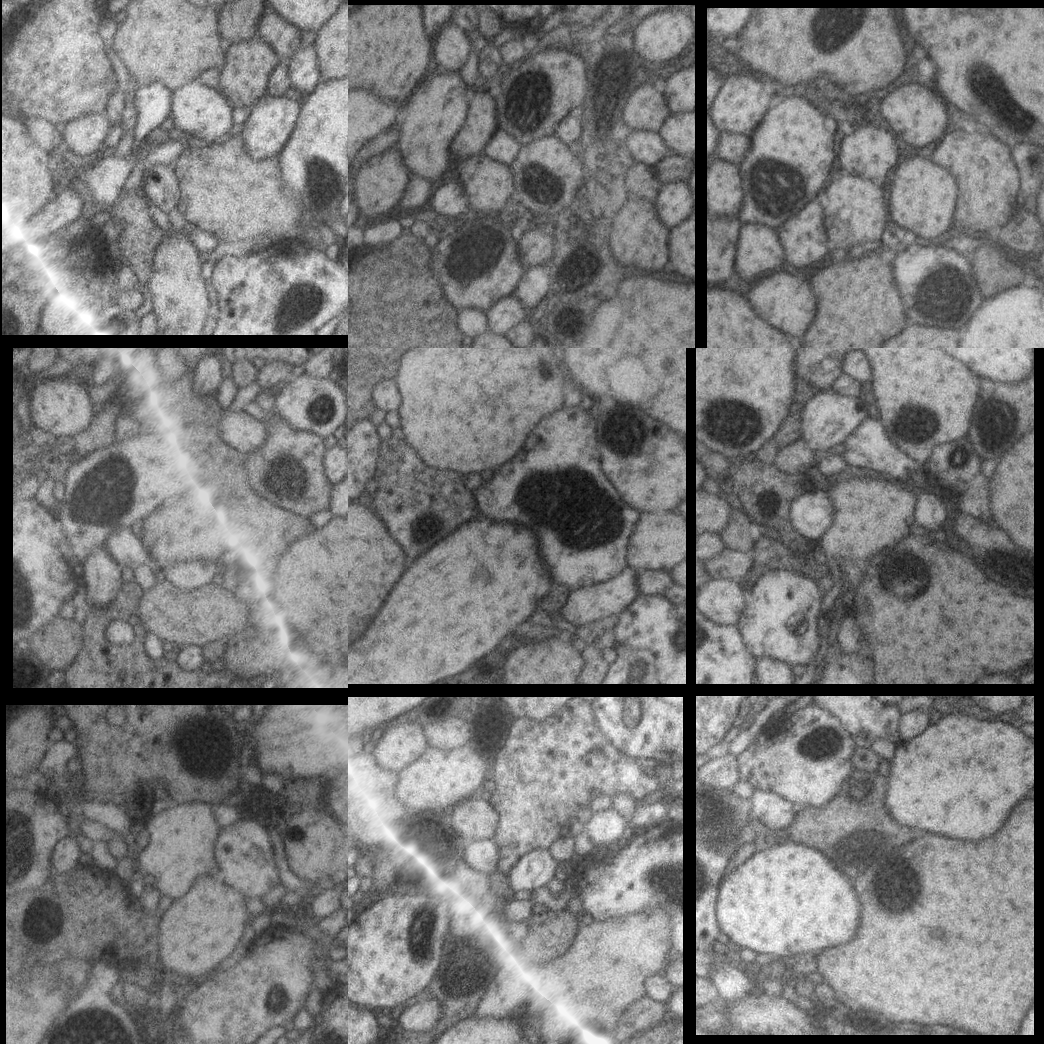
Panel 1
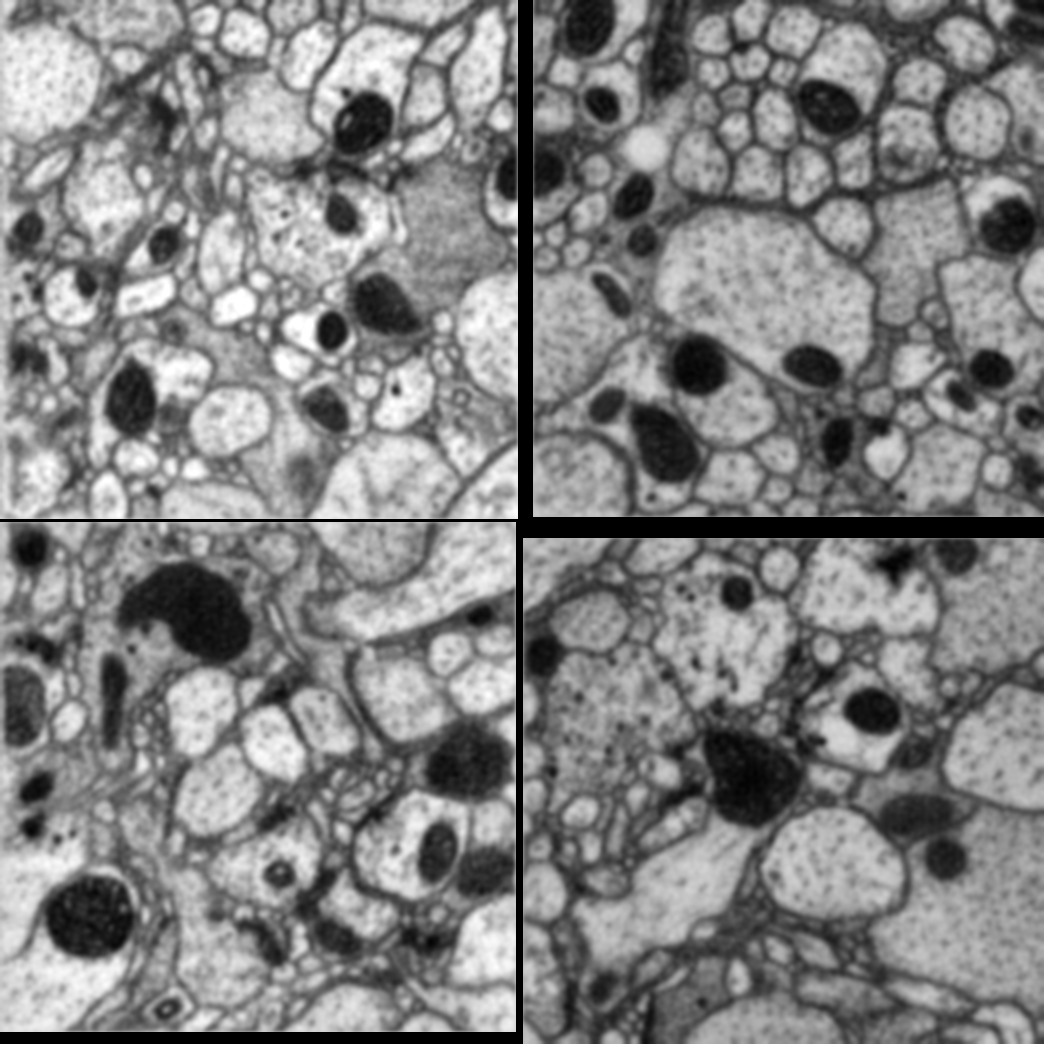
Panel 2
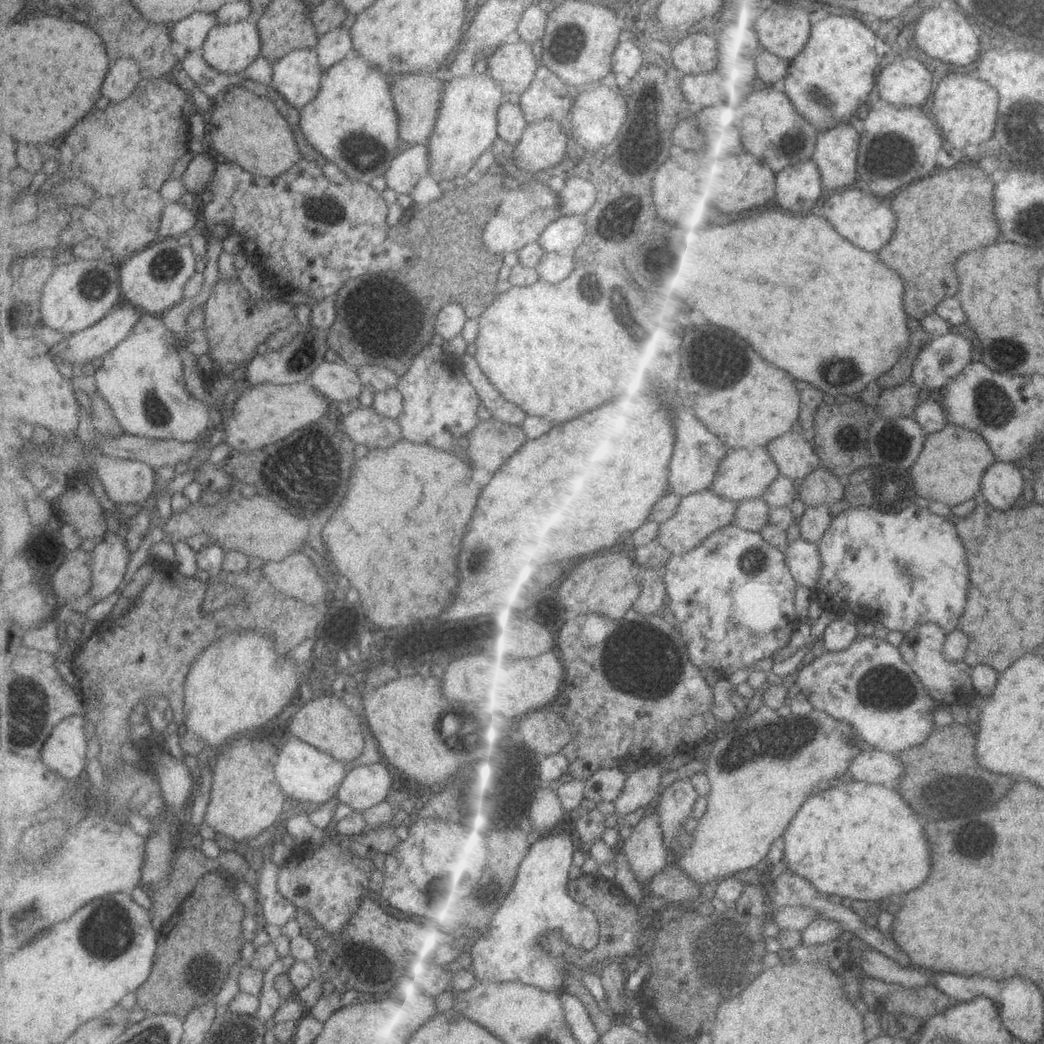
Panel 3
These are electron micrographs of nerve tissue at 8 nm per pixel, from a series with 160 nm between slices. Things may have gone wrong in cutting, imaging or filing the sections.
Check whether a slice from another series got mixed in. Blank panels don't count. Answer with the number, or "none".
none

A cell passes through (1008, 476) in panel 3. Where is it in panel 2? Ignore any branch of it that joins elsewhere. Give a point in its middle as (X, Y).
(997, 472)

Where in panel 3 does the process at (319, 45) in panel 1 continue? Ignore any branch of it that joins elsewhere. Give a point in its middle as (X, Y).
(419, 22)

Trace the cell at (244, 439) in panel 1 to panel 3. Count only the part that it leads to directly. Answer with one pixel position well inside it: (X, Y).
(340, 381)

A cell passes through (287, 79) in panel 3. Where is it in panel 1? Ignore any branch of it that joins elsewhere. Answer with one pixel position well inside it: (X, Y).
(267, 132)

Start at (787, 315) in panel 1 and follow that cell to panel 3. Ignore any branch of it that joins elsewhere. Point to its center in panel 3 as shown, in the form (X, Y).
(865, 221)

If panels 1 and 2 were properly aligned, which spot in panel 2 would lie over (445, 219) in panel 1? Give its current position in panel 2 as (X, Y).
(496, 134)

